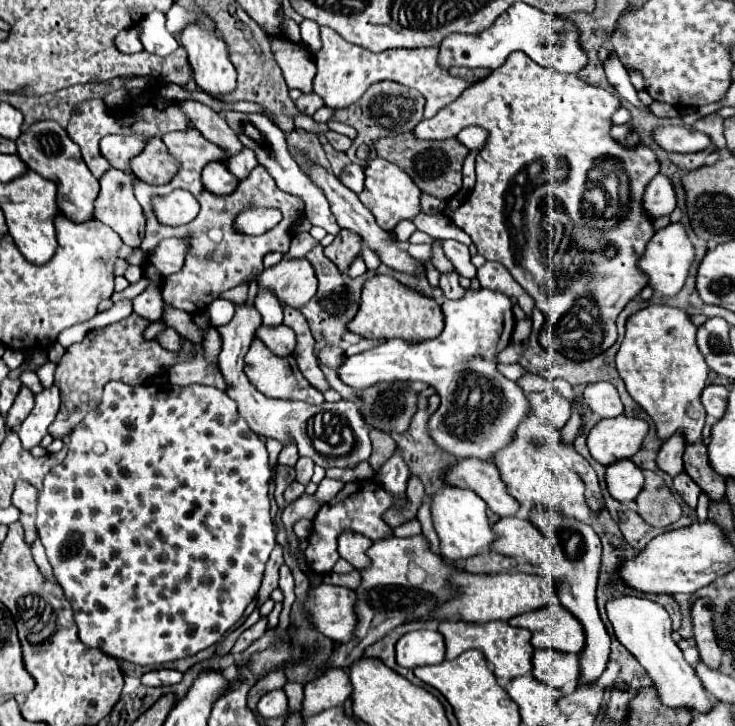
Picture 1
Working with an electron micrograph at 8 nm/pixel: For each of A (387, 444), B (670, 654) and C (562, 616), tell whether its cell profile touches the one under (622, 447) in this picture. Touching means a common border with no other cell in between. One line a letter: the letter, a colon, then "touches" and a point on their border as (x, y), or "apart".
A: apart
B: apart
C: apart

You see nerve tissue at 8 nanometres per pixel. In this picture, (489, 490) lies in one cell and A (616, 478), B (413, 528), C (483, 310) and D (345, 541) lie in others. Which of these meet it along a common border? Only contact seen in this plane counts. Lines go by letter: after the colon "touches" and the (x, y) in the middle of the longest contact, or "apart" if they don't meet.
A: apart
B: apart
C: touches (477, 459)
D: apart

